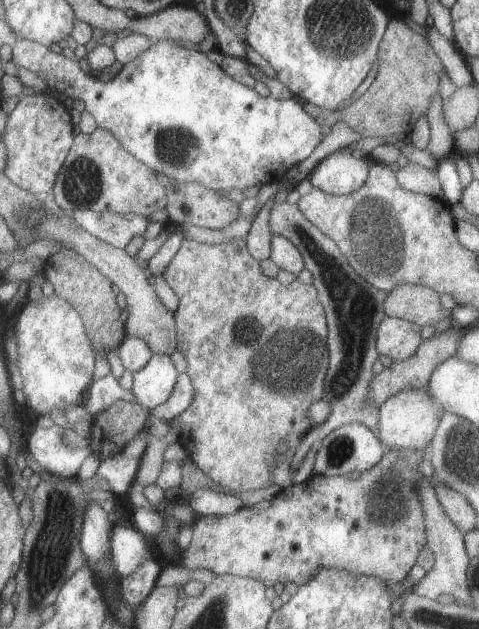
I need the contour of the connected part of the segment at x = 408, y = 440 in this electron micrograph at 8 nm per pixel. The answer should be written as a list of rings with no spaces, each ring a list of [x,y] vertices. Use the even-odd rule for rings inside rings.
[[[428,388],[400,392],[379,406],[377,438],[386,450],[430,448],[445,409],[434,399]]]

